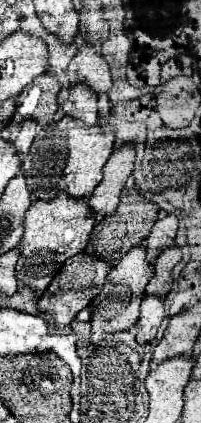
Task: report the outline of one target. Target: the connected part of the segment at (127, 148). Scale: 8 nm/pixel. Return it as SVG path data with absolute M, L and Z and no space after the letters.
M136 140L126 142L112 152L108 164L104 166L102 182L94 188L92 196L88 198L88 204L98 218L104 218L106 214L110 214L110 202L120 200L120 192L134 168L134 158L136 158L134 144Z

